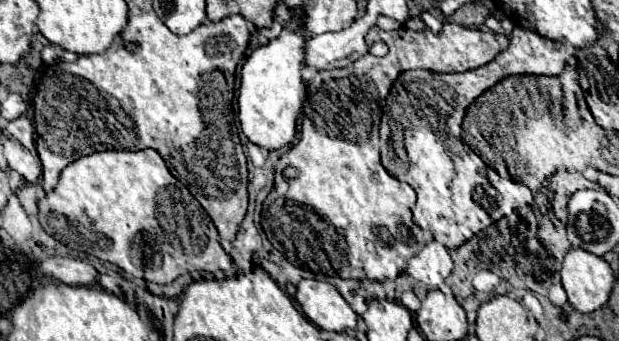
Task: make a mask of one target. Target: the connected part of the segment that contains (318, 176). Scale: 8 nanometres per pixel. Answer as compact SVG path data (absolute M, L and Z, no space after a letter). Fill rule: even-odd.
M450 20L442 22L440 34L434 34L430 28L416 32L416 30L402 26L402 28L398 28L398 32L384 32L378 26L374 26L366 34L366 44L372 46L378 40L386 42L390 48L384 58L366 54L360 60L356 60L354 64L350 64L348 68L318 72L314 76L314 80L308 84L308 98L306 98L304 122L302 122L302 138L288 154L280 156L280 162L276 166L276 178L274 178L276 184L274 184L274 190L268 196L268 200L264 204L264 212L262 212L262 214L270 216L270 224L266 222L264 228L272 236L276 236L276 240L278 240L276 244L282 248L284 256L298 268L312 270L312 258L308 256L310 254L308 250L324 248L332 262L332 268L338 272L340 278L384 280L384 278L396 278L398 274L402 274L406 270L408 258L412 258L426 244L426 240L424 240L424 230L418 228L418 224L414 224L412 212L408 208L414 204L416 192L406 182L398 182L396 178L392 178L380 164L378 126L380 126L380 116L382 116L382 102L384 102L392 82L398 78L398 74L402 70L426 68L432 72L466 72L466 70L474 70L474 68L480 68L480 66L492 62L510 44L508 36L504 36L504 34L464 28ZM286 166L298 168L298 176L292 180L284 178L282 172ZM310 214L314 214L316 220L314 218L310 220L308 218ZM328 234L352 234L352 236L332 238Z

